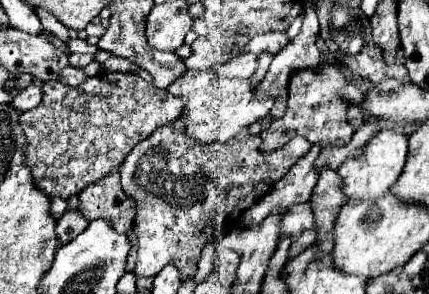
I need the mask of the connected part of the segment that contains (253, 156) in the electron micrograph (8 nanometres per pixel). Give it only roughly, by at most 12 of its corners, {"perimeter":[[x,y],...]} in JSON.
{"perimeter":[[186,114],[120,166],[136,276],[194,276],[216,216],[246,212],[312,148],[200,144]]}

